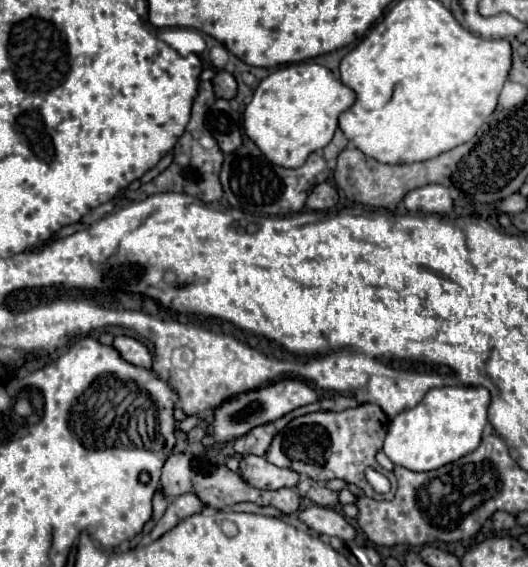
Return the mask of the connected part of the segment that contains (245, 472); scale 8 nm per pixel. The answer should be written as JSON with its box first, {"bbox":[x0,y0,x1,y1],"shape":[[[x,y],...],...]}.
{"bbox":[239,455,299,489],"shape":[[[247,455],[239,463],[239,475],[257,489],[281,489],[281,487],[295,487],[299,475],[291,469],[281,469],[271,465],[265,457]]]}

